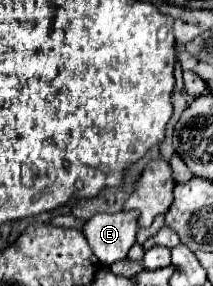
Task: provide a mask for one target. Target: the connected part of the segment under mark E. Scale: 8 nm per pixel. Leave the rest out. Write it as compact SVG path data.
M121 210L115 214L95 214L85 222L83 232L101 264L111 266L127 256L129 248L137 242L137 218L139 210Z

